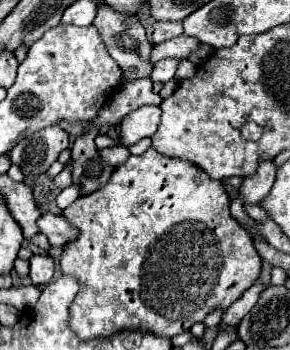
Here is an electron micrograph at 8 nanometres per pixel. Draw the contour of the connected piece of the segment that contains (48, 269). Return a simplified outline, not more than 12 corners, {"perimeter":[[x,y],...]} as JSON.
{"perimeter":[[47,253],[33,255],[29,277],[33,285],[51,281],[55,263]]}

